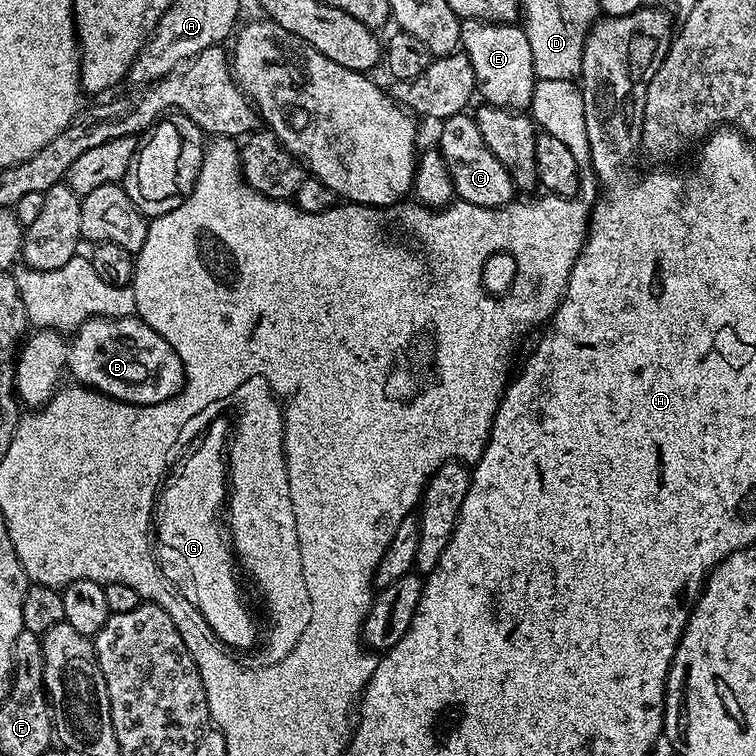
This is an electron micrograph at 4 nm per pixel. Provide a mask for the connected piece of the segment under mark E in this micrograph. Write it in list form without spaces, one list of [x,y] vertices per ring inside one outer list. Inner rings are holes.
[[[464,20],[460,26],[460,38],[463,51],[468,53],[470,62],[474,66],[479,95],[481,97],[484,95],[483,99],[487,103],[499,108],[528,110],[537,78],[534,74],[534,57],[530,55],[530,42],[526,38],[523,27],[519,23],[487,24],[484,20]]]

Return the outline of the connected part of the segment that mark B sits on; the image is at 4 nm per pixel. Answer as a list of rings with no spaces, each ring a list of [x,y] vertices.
[[[97,314],[71,333],[69,344],[64,340],[55,330],[36,330],[23,341],[16,357],[16,395],[21,405],[29,404],[27,407],[35,410],[47,404],[61,387],[60,379],[67,368],[77,385],[94,388],[103,396],[127,404],[166,402],[184,389],[180,355],[135,314],[113,320]]]

